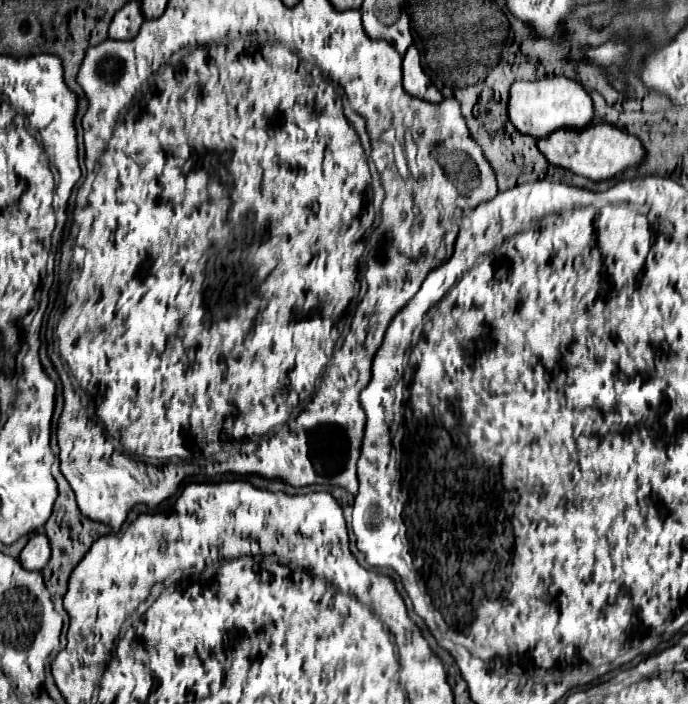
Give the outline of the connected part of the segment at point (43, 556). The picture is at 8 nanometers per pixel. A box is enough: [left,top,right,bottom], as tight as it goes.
[20,534,50,570]

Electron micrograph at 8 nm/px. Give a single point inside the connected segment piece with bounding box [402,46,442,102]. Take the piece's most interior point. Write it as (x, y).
(416, 83)

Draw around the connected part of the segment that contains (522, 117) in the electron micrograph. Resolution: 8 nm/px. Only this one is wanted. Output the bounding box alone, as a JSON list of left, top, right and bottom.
[508,78,594,138]

